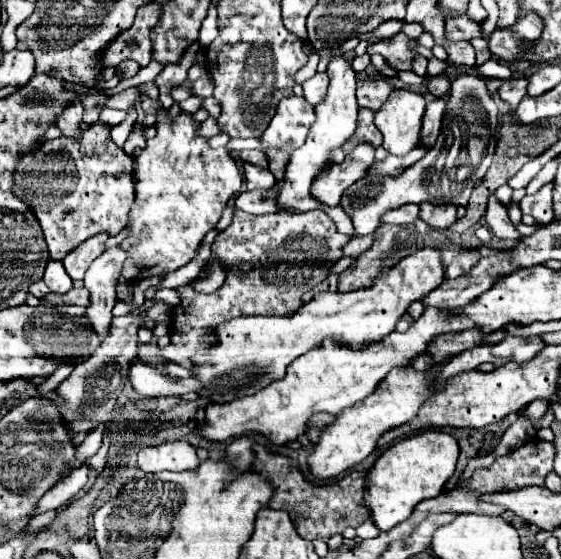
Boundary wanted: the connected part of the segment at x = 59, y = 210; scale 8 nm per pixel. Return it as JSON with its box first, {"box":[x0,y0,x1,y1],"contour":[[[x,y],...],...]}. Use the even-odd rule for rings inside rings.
{"box":[20,152,134,260],"contour":[[[106,152],[106,160],[110,160],[110,172],[106,172],[106,164],[102,164],[98,156],[92,156],[88,160],[90,170],[86,168],[86,160],[82,158],[82,164],[78,164],[78,184],[72,192],[50,192],[50,194],[22,192],[20,194],[22,198],[26,198],[26,204],[34,210],[36,218],[40,220],[52,260],[62,260],[88,236],[100,232],[108,232],[110,236],[114,236],[128,222],[128,212],[130,206],[134,204],[134,186],[130,178],[132,160],[114,160],[112,152]]]}

